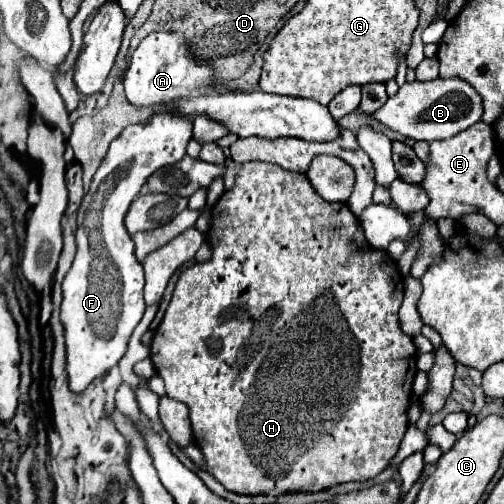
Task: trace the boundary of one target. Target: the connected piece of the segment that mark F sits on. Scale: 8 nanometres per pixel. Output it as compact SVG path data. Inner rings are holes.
M157 112L147 122L127 126L125 132L111 142L83 198L77 212L77 254L63 280L61 306L67 372L73 392L85 390L93 378L103 376L123 358L127 342L143 318L145 276L143 266L135 258L133 240L125 228L125 216L145 180L157 168L175 164L185 156L187 142L193 138L191 124L191 118L179 116L177 112Z

